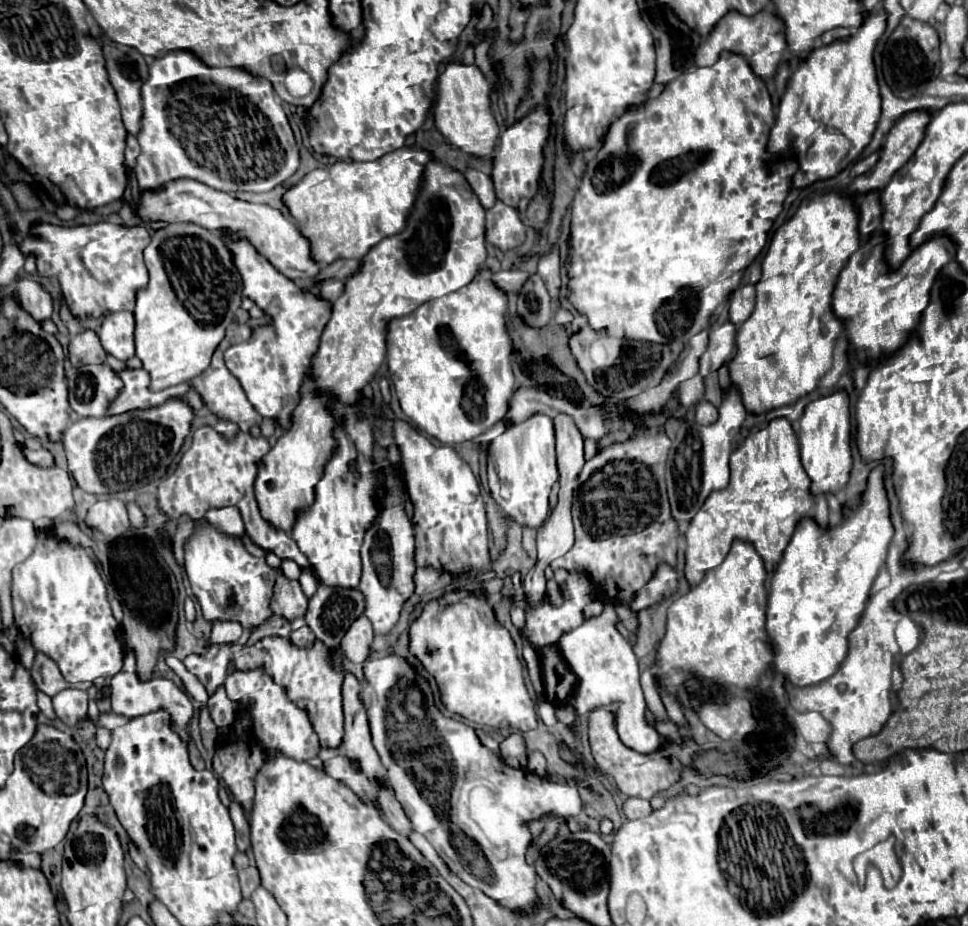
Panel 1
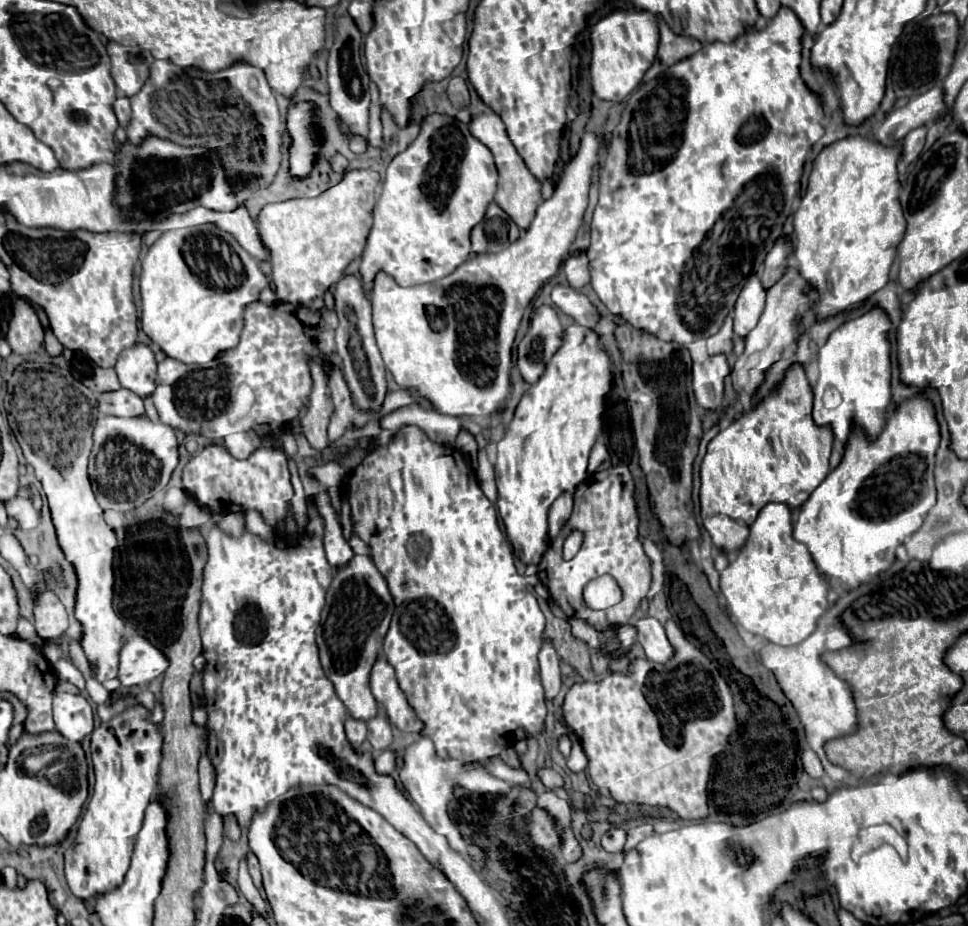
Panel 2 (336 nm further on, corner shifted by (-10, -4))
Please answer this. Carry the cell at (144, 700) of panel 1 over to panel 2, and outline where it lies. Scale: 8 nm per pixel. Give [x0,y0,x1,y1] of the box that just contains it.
[117,635,167,688]

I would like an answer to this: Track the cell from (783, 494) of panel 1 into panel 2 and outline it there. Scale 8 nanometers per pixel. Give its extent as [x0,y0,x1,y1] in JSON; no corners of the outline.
[701,365,833,555]

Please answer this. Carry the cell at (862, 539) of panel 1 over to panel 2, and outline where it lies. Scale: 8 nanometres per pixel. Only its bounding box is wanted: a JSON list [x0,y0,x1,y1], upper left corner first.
[793,397,941,595]

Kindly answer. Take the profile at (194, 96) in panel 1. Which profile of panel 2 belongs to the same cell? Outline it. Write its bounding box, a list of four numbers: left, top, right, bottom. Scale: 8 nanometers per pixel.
[127,61,281,193]

